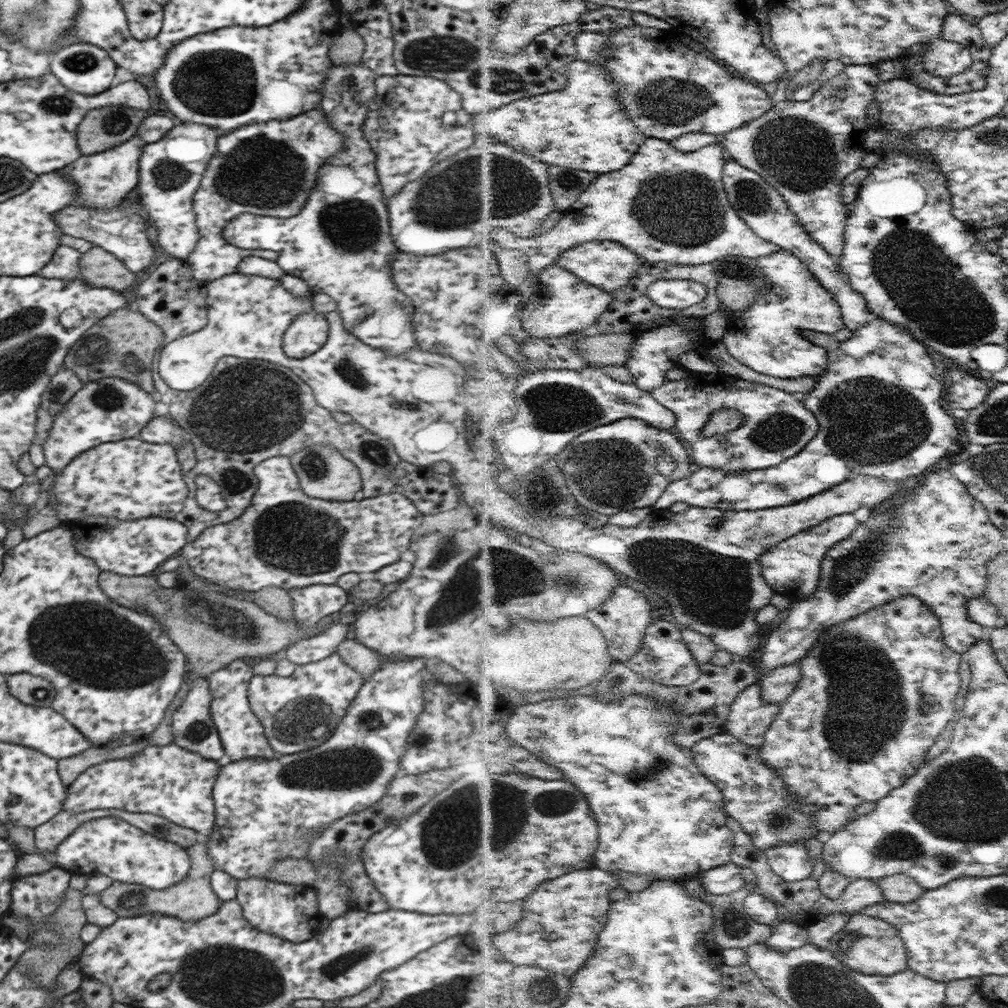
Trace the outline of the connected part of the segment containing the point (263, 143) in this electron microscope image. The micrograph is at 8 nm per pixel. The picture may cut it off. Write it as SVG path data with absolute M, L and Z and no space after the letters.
M312 108L311 111L301 113L290 120L270 120L260 124L250 124L242 128L236 128L218 138L216 152L209 160L208 168L202 176L200 186L193 196L193 211L195 212L196 224L199 228L200 239L194 247L191 256L186 260L192 269L196 280L207 283L237 272L241 260L246 257L260 257L270 261L276 261L278 254L273 251L240 249L226 241L222 229L228 221L238 215L250 213L269 219L283 220L295 217L304 206L309 192L318 184L318 176L325 162L336 153L346 150L342 133L334 131L334 127L328 123L324 111Z

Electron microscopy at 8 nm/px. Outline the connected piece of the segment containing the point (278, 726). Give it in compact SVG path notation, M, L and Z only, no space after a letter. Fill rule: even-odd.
M334 654L311 664L297 666L291 676L256 675L250 679L247 697L260 719L266 738L276 754L294 754L324 744L366 680Z

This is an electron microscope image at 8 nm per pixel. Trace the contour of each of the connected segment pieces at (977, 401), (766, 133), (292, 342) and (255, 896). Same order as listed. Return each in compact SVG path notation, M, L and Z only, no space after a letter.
M967 373L962 380L950 384L948 387L947 403L952 408L972 410L982 404L988 396L991 385Z
M851 64L847 66L844 73L840 74L836 78L833 78L829 83L826 83L815 95L814 98L804 101L792 101L784 100L774 106L771 112L768 112L760 119L754 120L752 123L746 124L742 128L737 128L736 131L731 131L726 134L726 139L723 142L723 147L731 153L731 156L736 159L740 164L746 166L758 172L762 177L766 178L772 185L779 189L780 192L786 197L790 208L800 217L800 220L804 223L806 230L815 238L816 242L822 244L837 258L844 256L844 250L846 248L847 228L849 220L851 220L851 213L849 211L847 202L843 197L844 181L848 179L854 172L862 169L862 162L864 162L864 156L866 156L869 149L858 150L858 143L867 136L868 133L868 108L870 104L877 100L876 92L879 91L879 84L881 80L881 72L874 66L869 64Z
M313 308L307 313L300 313L284 331L282 337L283 351L292 358L306 358L320 350L328 338L328 321L322 313L317 313Z
M266 878L237 879L237 897L244 918L258 930L284 940L301 943L310 940L320 928L323 914L317 905L316 891L310 885L292 885Z

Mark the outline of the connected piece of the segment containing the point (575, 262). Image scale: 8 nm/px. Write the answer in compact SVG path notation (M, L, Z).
M612 240L594 241L570 249L561 256L558 264L569 271L581 276L589 283L615 293L630 284L632 278L639 275L640 267L646 262L640 255L626 247L626 245Z

